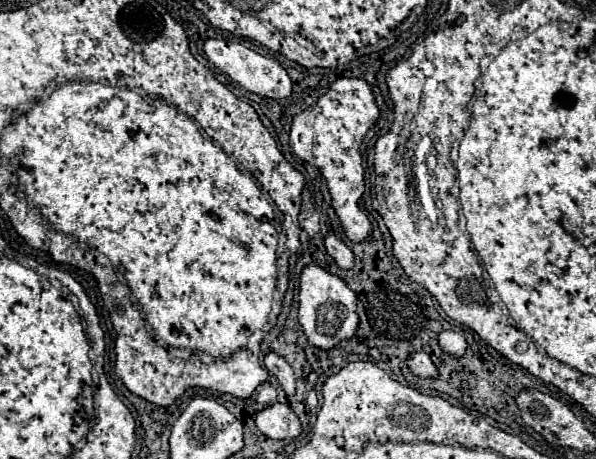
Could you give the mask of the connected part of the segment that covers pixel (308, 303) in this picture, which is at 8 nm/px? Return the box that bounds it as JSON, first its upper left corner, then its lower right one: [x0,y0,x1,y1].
[298,264,358,350]

